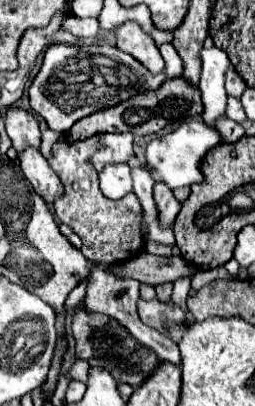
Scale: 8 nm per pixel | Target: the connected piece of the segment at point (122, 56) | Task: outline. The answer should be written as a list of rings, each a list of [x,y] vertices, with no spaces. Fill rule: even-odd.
[[[165,43],[161,45],[161,55],[165,59],[165,71],[157,77],[153,77],[147,69],[143,69],[131,55],[119,51],[117,47],[109,47],[109,45],[97,45],[97,47],[71,47],[71,45],[51,45],[45,53],[45,59],[43,59],[43,67],[41,71],[37,73],[37,77],[33,79],[31,87],[29,87],[29,99],[31,99],[31,107],[33,111],[37,111],[49,125],[49,129],[57,131],[57,133],[65,133],[71,129],[71,125],[95,111],[101,111],[105,107],[111,107],[115,105],[117,101],[121,101],[125,95],[119,91],[95,91],[95,85],[93,85],[93,71],[91,71],[91,65],[89,67],[73,67],[75,61],[81,61],[81,59],[89,59],[91,55],[105,55],[105,57],[111,57],[119,63],[123,63],[125,67],[129,67],[137,79],[143,79],[143,89],[157,89],[165,79],[173,79],[173,77],[181,77],[181,71],[183,71],[183,65],[181,65],[181,57],[179,53],[175,51],[175,47],[171,43]]]

